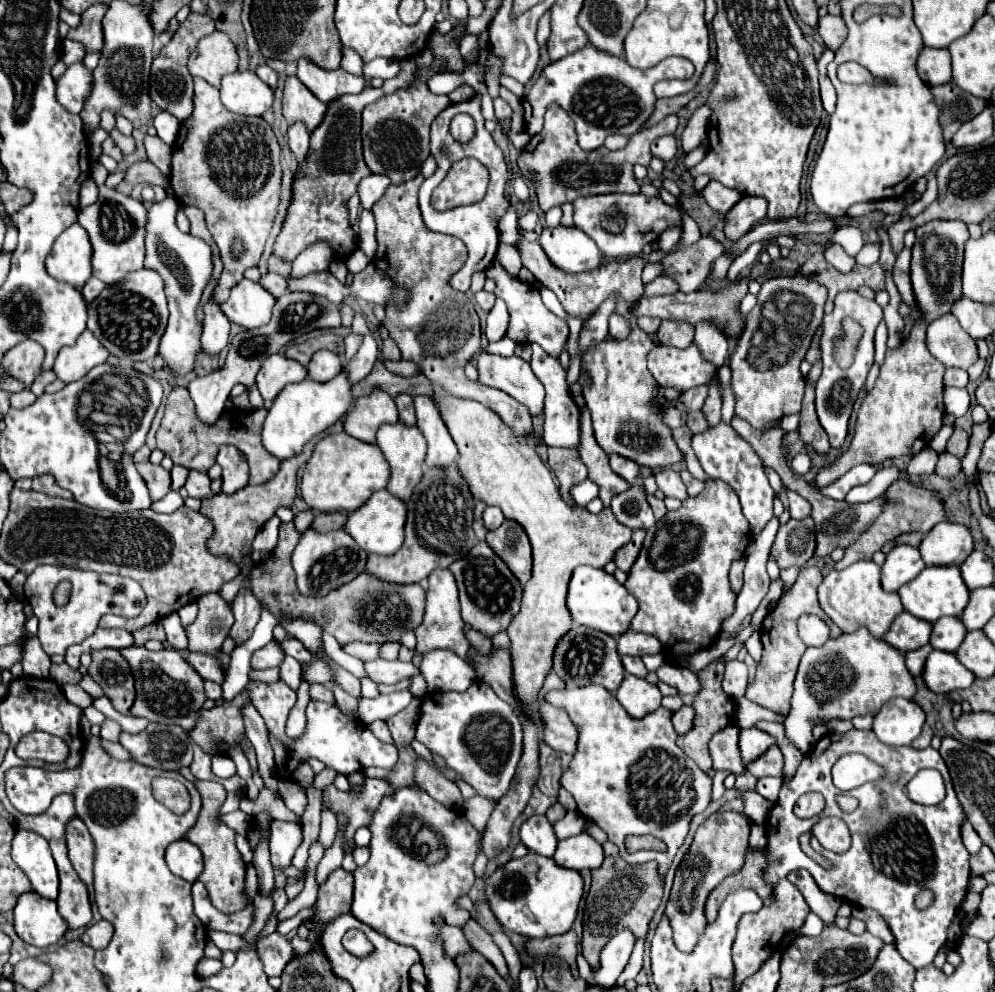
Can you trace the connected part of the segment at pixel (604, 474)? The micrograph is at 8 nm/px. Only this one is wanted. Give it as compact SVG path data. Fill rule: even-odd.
M581 411L581 443L579 443L579 455L583 463L589 469L589 479L599 487L599 499L603 501L603 507L609 507L611 497L617 493L623 493L629 485L625 479L615 475L609 467L609 459L603 453L603 449L597 445L593 437L593 427L591 427L591 417L589 411Z

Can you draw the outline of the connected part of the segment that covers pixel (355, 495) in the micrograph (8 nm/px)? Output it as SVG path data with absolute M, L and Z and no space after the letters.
M333 433L315 445L301 477L301 497L311 509L321 513L339 509L351 513L359 509L375 491L383 489L387 481L389 465L377 445L363 443L347 433Z

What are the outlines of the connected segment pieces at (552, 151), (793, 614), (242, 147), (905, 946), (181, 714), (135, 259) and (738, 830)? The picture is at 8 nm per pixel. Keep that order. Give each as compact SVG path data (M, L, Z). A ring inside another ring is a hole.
M551 103L545 113L545 127L539 135L531 137L531 141L521 151L521 163L535 171L539 175L539 189L537 199L543 211L551 207L561 207L565 203L573 203L577 197L587 195L601 195L601 193L639 193L639 185L633 177L633 165L649 165L651 161L651 141L655 141L661 135L673 135L677 129L677 115L667 115L663 121L659 121L655 127L637 131L625 149L609 151L605 147L599 147L597 151L583 151L577 145L577 135L571 117L557 105Z
M805 567L799 573L795 585L781 595L777 607L765 617L765 621L761 625L761 631L759 631L761 633L761 643L763 643L763 657L757 665L757 673L755 673L753 683L749 683L749 687L747 687L745 697L749 701L761 705L761 707L767 707L767 709L779 713L779 715L789 713L789 701L791 701L791 695L793 695L793 679L795 679L801 655L805 651L805 643L797 635L797 619L803 613L815 613L817 617L821 617L829 625L831 637L841 635L841 629L835 623L831 623L831 619L827 619L827 615L819 607L817 587L821 583L821 573L817 573L817 571L819 569L815 569L815 567Z
M195 79L195 95L193 95L193 113L181 121L177 141L173 143L173 159L171 159L171 187L181 205L199 207L205 213L207 229L211 231L215 243L221 251L223 273L213 291L215 301L225 303L231 287L243 279L243 271L255 267L264 251L267 235L273 225L275 209L279 203L279 183L281 183L281 165L279 165L279 143L271 127L261 117L245 117L227 111L219 101L219 91L209 85L205 79ZM239 237L245 243L249 255L241 259L233 259L229 253L231 241Z
M851 729L847 733L827 733L813 751L805 755L795 777L789 785L781 787L779 799L771 809L769 827L775 833L767 833L767 867L763 871L765 883L775 889L775 885L787 877L793 869L807 869L819 889L827 895L839 897L849 905L869 907L877 911L889 925L895 947L903 959L907 959L915 969L923 969L933 963L939 947L947 939L947 927L957 915L957 909L967 893L969 881L969 851L961 843L959 827L965 819L963 807L955 797L949 771L939 751L933 747L913 749L913 747L889 747L881 743L873 731ZM845 753L863 753L887 769L887 777L875 783L865 783L853 789L853 797L859 799L859 807L853 813L845 813L835 803L835 795L841 793L833 787L831 767ZM921 769L937 769L945 779L947 795L937 805L919 805L905 795L905 785ZM817 791L823 793L827 805L823 817L841 817L851 829L851 849L843 855L827 855L833 861L833 869L825 871L813 859L809 859L797 847L797 835L809 833L815 819L799 819L793 813L793 805L799 795ZM923 889L935 893L935 901L927 909L917 909L915 897Z
M143 645L125 647L119 649L119 653L127 659L127 663L131 665L131 673L135 677L137 697L131 707L131 715L145 717L155 723L175 723L181 725L185 731L191 731L197 713L207 697L203 691L201 675L185 661L185 657L179 655L179 651L175 649L149 651Z
M105 185L99 187L99 199L81 209L77 223L89 233L91 247L93 247L93 277L101 279L107 285L115 285L125 279L127 273L137 271L143 267L145 257L145 217L147 209L141 201L135 201L133 197L121 195L113 189L107 189Z
M713 813L709 819L705 819L695 839L689 847L689 851L683 855L683 861L675 873L671 897L665 907L665 915L671 921L673 927L673 939L677 949L689 953L693 951L699 935L703 933L707 925L707 917L703 915L703 907L707 903L707 895L727 877L739 871L745 863L745 851L747 851L747 839L749 839L749 827L751 819L743 813Z

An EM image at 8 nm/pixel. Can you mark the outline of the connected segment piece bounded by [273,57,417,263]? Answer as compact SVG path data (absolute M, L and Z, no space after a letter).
M413 57L405 59L401 61L401 73L393 79L387 79L383 87L365 87L357 95L343 95L335 99L335 103L327 103L327 115L323 117L323 123L319 123L317 131L311 133L309 149L315 151L309 153L307 163L301 163L295 171L291 203L287 207L283 227L273 245L275 257L293 263L293 259L315 241L327 241L335 253L335 259L345 259L357 249L359 237L349 223L347 201L357 191L357 183L371 173L363 161L361 151L361 111L365 105L377 101L387 93L393 93L395 89L407 89L413 81L415 67L417 65Z

